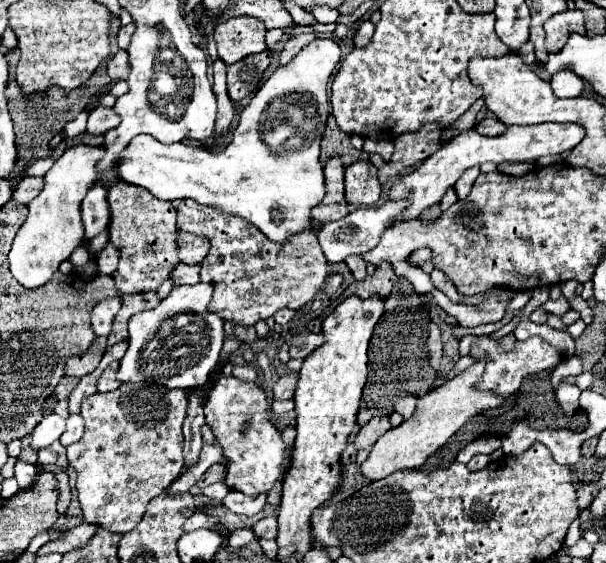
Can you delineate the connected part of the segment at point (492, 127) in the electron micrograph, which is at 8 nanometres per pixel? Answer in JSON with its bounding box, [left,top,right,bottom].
[474,117,506,137]

